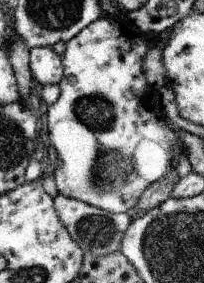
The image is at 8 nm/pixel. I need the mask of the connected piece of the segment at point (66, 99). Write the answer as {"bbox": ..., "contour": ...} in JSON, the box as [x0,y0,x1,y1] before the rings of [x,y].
{"bbox":[46,16,183,214],"contour":[[[126,16],[124,18],[105,17],[97,19],[94,23],[85,27],[85,29],[78,35],[75,35],[75,37],[66,44],[67,49],[65,49],[62,57],[63,79],[61,79],[61,82],[58,84],[60,95],[57,97],[57,101],[49,106],[46,115],[47,131],[49,132],[51,146],[57,150],[57,154],[59,155],[59,166],[55,169],[54,173],[57,191],[60,195],[65,195],[71,199],[87,203],[102,211],[113,214],[127,213],[129,209],[135,208],[139,197],[142,197],[145,189],[147,189],[149,185],[169,175],[169,171],[173,169],[173,165],[171,165],[173,154],[176,153],[179,155],[179,153],[183,153],[183,141],[179,139],[179,133],[169,127],[169,120],[164,110],[160,108],[161,105],[157,105],[157,101],[154,101],[155,98],[151,97],[151,95],[155,94],[151,91],[154,88],[149,86],[147,79],[145,79],[145,73],[143,73],[143,59],[145,59],[145,55],[147,55],[147,51],[149,51],[147,33],[140,32]]]}

